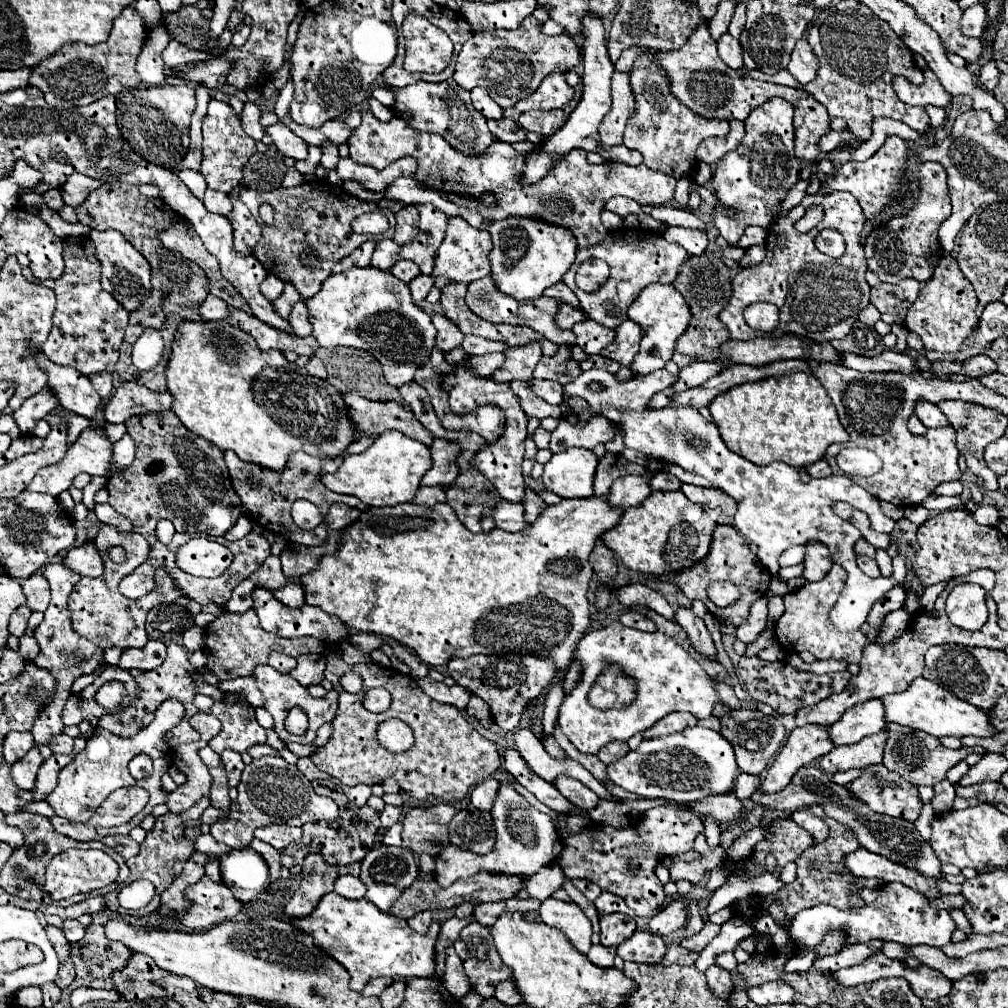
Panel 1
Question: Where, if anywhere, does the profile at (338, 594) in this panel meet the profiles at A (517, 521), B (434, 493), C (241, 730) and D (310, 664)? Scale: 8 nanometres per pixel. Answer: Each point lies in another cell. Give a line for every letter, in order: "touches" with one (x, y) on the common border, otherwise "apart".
A: touches (511, 531)
B: touches (429, 505)
C: apart
D: apart

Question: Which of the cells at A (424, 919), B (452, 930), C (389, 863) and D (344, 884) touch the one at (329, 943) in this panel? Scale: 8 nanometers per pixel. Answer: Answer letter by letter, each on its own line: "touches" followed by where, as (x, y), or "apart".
A: touches (416, 930)
B: touches (435, 952)
C: touches (376, 906)
D: touches (345, 896)

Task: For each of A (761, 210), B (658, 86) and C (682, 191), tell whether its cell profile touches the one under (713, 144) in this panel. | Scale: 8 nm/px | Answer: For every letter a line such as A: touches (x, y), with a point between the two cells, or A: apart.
A: touches (737, 145)
B: touches (708, 138)
C: apart

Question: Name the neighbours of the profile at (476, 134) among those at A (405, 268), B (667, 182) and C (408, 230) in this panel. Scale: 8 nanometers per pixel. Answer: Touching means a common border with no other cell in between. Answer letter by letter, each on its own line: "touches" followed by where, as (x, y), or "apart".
A: apart
B: touches (442, 137)
C: apart

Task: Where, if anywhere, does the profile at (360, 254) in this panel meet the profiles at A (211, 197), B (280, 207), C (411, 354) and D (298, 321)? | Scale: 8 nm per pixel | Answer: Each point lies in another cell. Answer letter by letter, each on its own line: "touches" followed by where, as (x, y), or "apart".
A: apart
B: touches (347, 255)
C: touches (351, 267)
D: apart

